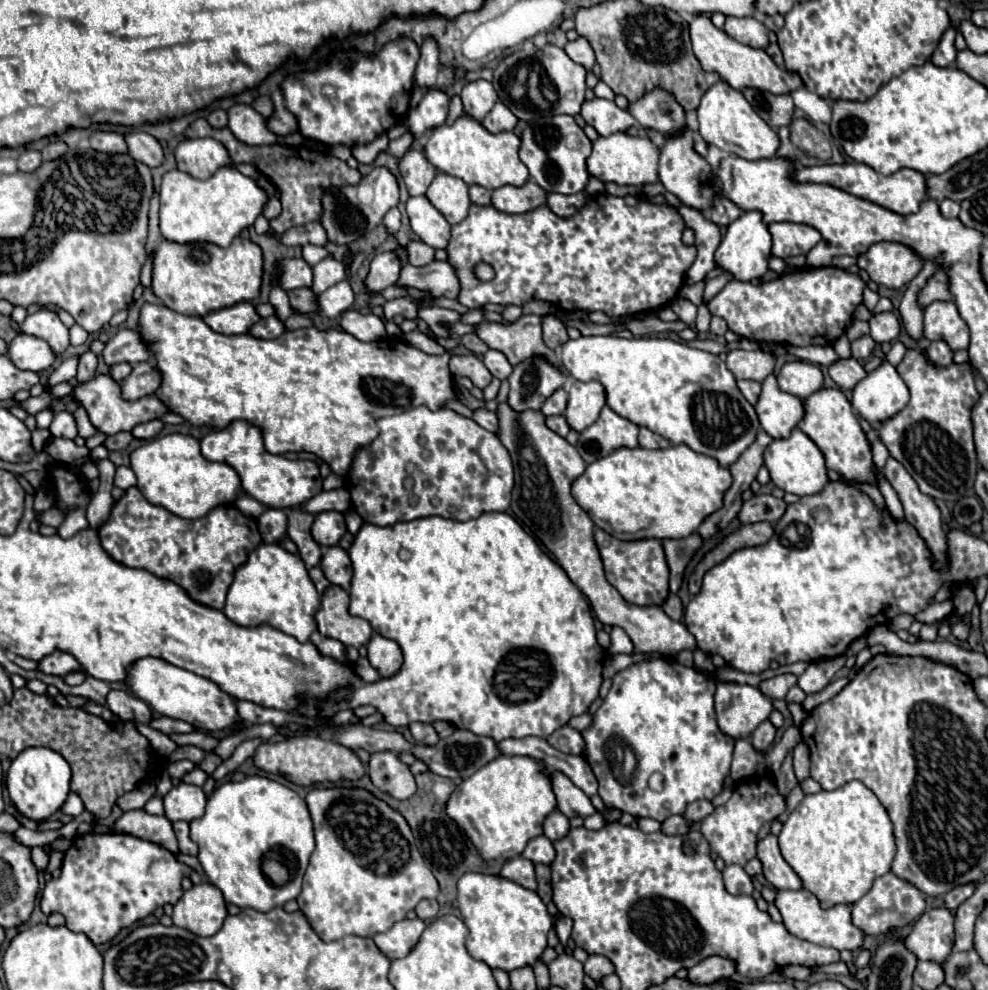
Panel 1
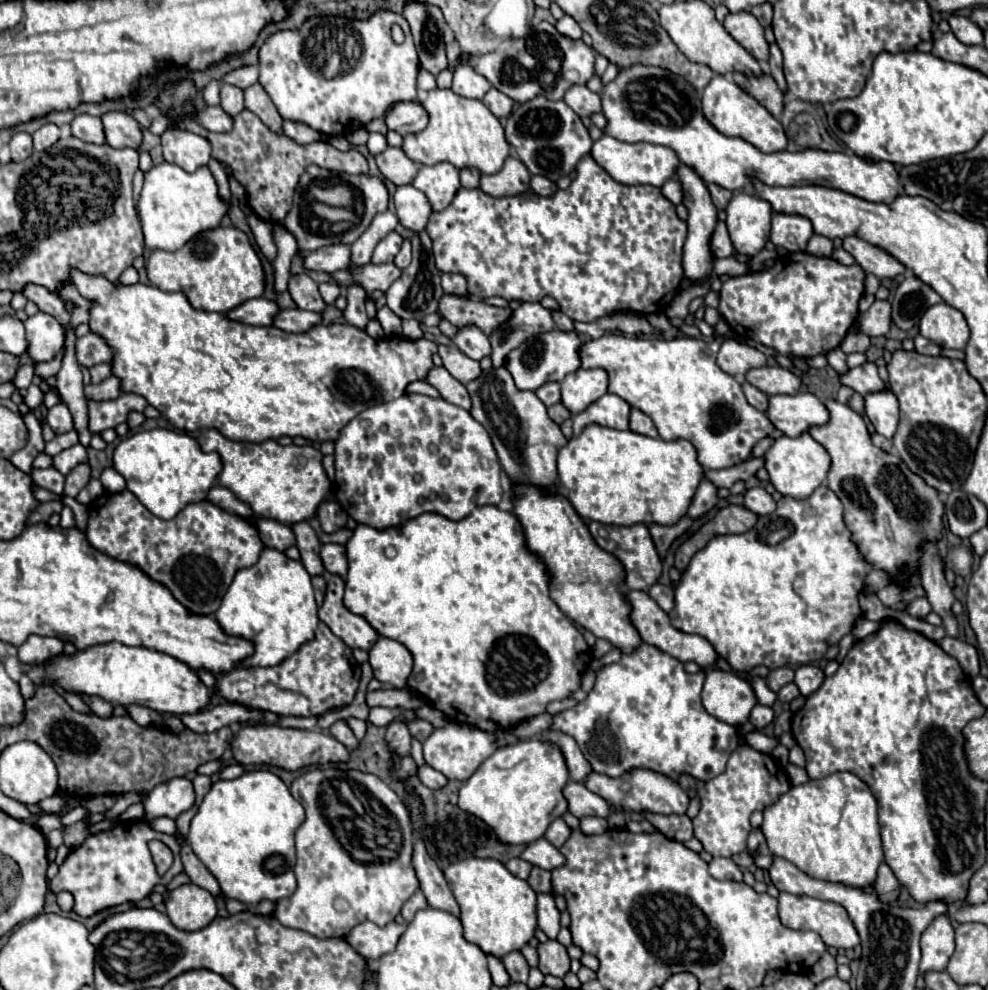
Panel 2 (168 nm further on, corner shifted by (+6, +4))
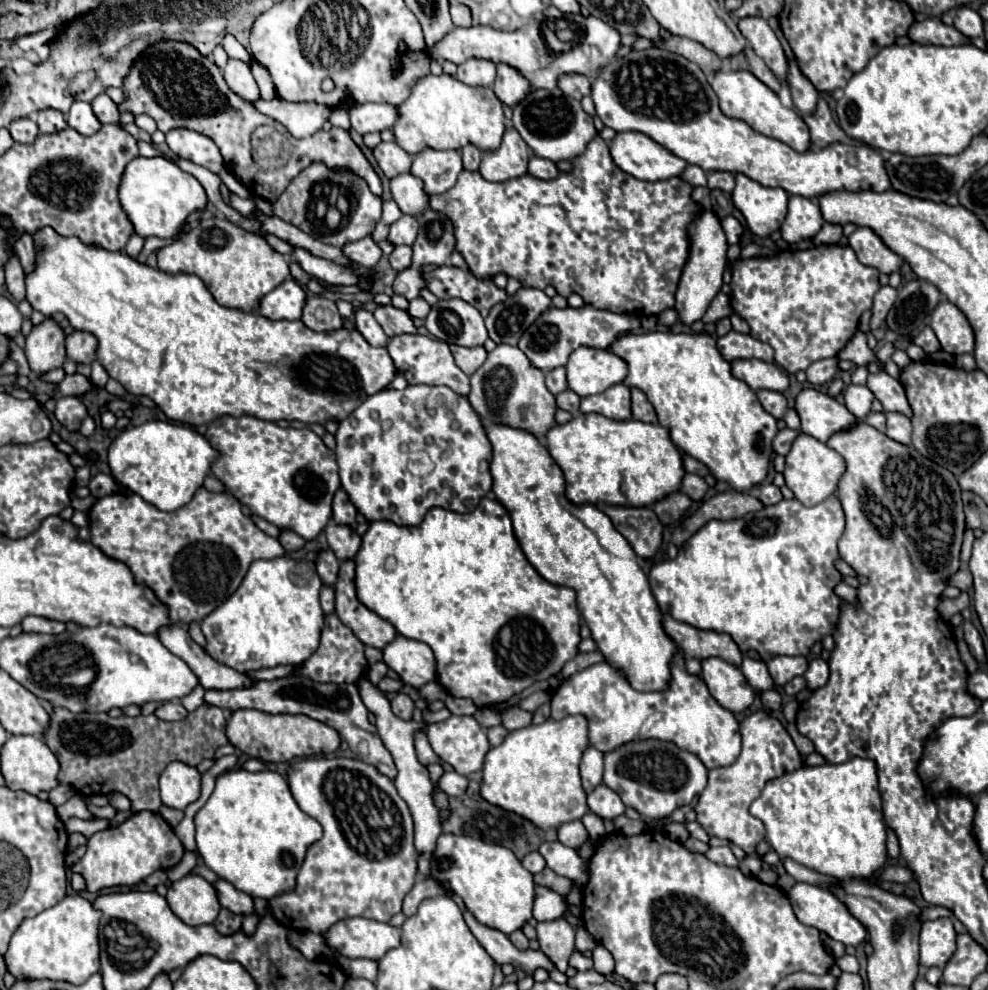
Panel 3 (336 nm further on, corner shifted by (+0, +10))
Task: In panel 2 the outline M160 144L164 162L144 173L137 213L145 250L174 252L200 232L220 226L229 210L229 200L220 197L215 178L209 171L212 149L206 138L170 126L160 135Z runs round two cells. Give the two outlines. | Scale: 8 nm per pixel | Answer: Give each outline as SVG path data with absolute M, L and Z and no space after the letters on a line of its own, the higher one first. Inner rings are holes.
M170 126L160 135L160 144L164 161L177 164L185 172L195 172L198 168L208 166L212 160L209 141L193 132L174 129Z
M167 161L153 165L144 173L145 181L137 202L137 213L144 236L145 250L174 252L205 230L217 228L229 210L229 200L220 197L208 166L185 172Z

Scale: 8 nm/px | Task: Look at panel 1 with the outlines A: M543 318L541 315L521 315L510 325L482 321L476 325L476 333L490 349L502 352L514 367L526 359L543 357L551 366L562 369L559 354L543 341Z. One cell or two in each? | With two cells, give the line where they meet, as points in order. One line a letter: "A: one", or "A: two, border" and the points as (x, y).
A: one

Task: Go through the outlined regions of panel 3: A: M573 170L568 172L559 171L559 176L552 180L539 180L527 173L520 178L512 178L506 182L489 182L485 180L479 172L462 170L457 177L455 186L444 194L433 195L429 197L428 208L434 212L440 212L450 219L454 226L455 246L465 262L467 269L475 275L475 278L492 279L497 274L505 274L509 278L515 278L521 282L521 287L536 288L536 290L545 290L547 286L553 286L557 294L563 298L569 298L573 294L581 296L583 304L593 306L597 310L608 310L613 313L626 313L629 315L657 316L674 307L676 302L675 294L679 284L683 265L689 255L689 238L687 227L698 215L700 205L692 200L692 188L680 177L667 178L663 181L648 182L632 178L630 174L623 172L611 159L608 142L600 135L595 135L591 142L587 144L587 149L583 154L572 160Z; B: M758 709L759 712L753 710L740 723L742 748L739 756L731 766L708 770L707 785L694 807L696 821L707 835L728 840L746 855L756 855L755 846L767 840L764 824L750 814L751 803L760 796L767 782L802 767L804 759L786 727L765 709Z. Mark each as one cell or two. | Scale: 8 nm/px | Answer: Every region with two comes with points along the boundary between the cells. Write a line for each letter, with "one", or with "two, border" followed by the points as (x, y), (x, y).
A: one
B: one

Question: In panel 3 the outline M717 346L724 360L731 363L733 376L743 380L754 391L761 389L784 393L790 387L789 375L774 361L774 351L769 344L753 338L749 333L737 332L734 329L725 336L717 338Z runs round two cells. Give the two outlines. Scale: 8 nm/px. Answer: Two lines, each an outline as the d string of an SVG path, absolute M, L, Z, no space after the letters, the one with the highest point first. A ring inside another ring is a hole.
M734 329L725 336L717 338L717 346L724 360L755 358L765 362L774 362L774 351L769 344L753 338L749 333L737 332Z
M755 358L733 360L733 376L743 380L754 391L761 389L784 393L790 387L789 375L774 362L765 362Z

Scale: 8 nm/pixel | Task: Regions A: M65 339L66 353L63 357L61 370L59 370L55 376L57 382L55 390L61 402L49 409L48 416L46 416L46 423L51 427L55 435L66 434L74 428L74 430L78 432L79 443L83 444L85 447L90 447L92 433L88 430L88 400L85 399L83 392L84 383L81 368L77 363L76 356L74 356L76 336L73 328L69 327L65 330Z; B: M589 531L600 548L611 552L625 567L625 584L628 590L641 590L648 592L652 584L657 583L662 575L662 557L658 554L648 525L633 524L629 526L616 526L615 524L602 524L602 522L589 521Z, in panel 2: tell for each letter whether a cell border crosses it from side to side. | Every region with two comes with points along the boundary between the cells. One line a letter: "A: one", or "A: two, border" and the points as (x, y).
A: two, border (61, 402), (69, 410), (74, 427)
B: one

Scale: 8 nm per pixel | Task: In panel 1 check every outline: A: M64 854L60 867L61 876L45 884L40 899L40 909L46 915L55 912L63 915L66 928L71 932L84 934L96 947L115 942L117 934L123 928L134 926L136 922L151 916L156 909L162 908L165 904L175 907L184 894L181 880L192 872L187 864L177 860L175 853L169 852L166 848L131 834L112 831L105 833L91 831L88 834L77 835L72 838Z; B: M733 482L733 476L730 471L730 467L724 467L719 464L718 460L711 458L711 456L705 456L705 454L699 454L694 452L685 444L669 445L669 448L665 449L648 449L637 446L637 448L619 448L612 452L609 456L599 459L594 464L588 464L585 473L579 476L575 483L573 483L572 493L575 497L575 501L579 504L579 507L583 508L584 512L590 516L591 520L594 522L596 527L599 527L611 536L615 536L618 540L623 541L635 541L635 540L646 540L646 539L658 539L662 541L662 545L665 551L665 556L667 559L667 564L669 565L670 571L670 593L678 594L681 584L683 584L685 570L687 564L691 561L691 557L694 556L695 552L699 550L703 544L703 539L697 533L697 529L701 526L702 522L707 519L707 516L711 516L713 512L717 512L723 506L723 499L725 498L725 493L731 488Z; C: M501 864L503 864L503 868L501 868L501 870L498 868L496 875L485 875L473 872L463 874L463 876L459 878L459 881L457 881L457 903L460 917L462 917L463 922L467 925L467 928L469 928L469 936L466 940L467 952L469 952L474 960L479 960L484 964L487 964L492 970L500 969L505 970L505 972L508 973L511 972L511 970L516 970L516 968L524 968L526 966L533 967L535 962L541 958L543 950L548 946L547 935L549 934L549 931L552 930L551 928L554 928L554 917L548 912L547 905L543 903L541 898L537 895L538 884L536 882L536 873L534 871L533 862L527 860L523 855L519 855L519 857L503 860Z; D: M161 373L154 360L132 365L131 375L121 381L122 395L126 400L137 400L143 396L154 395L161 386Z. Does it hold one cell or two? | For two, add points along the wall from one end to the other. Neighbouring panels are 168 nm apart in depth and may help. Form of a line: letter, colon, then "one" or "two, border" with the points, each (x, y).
A: one
B: two, border (696, 533), (694, 532), (680, 538), (665, 538), (662, 541)
C: two, border (496, 874), (516, 882), (536, 891)
D: one

